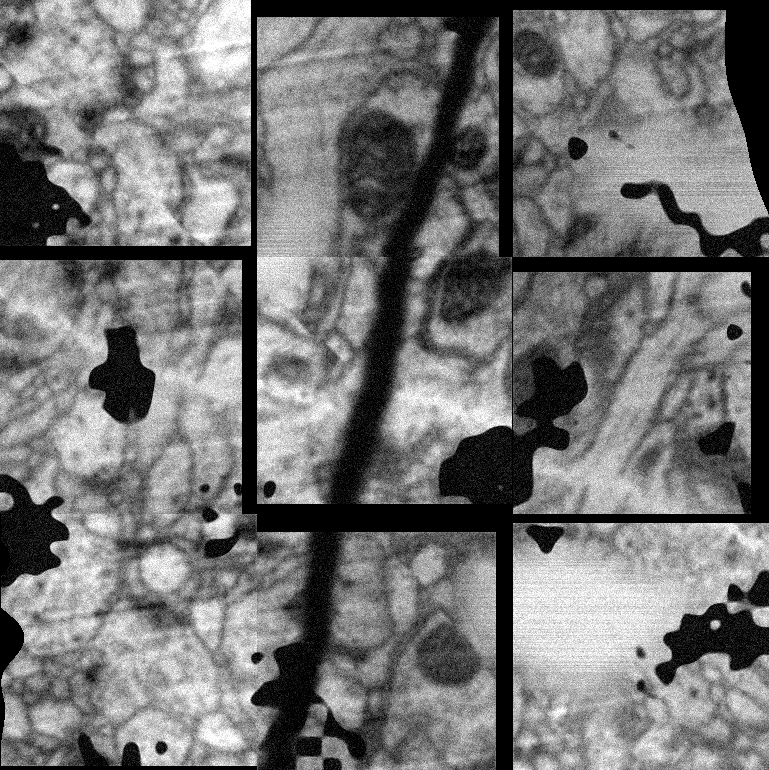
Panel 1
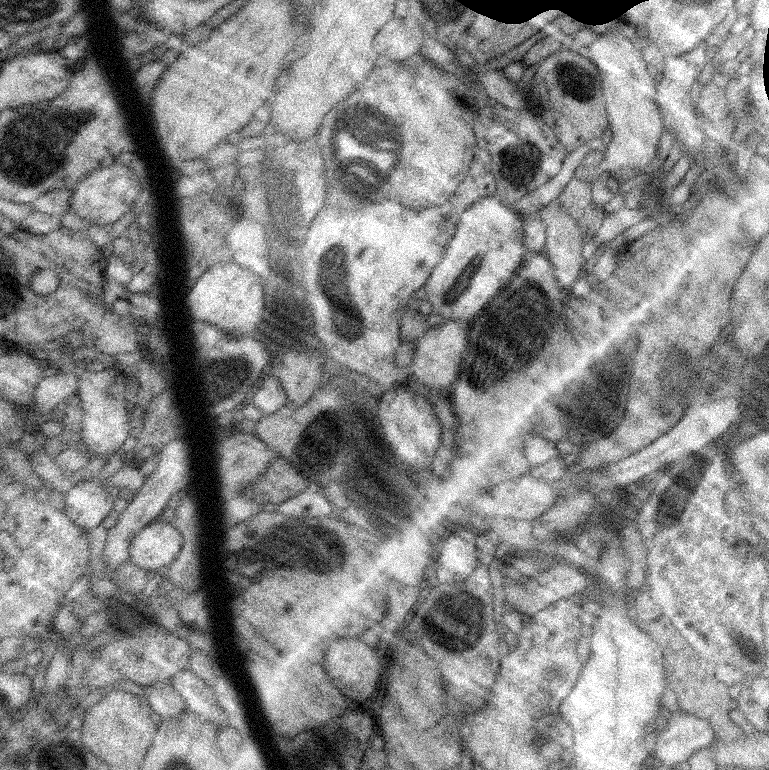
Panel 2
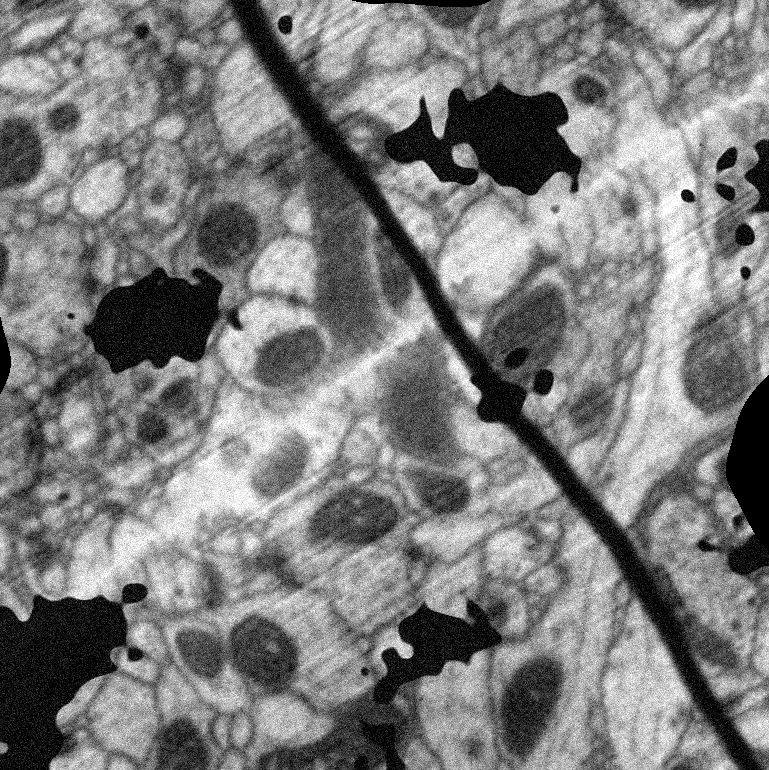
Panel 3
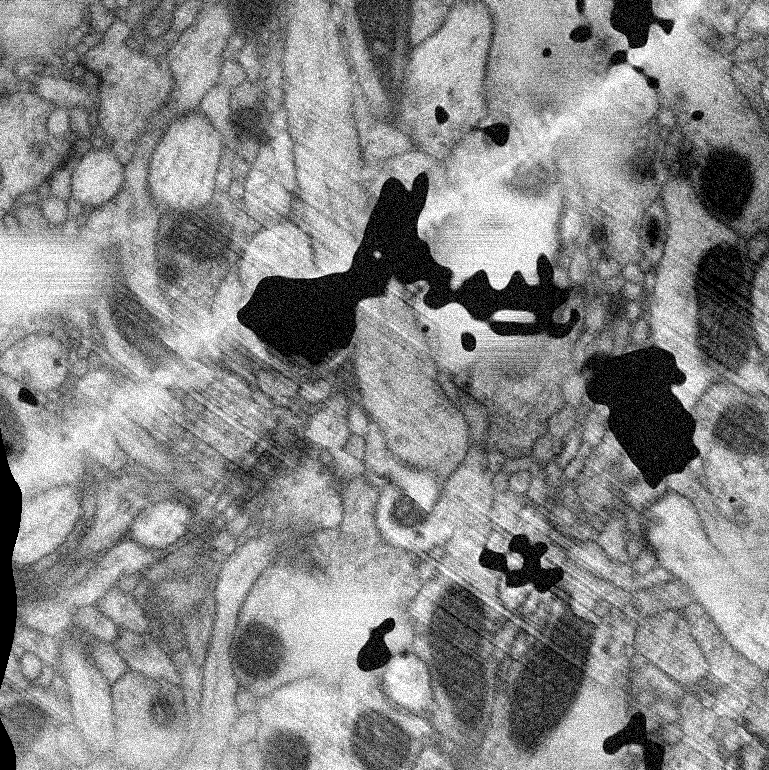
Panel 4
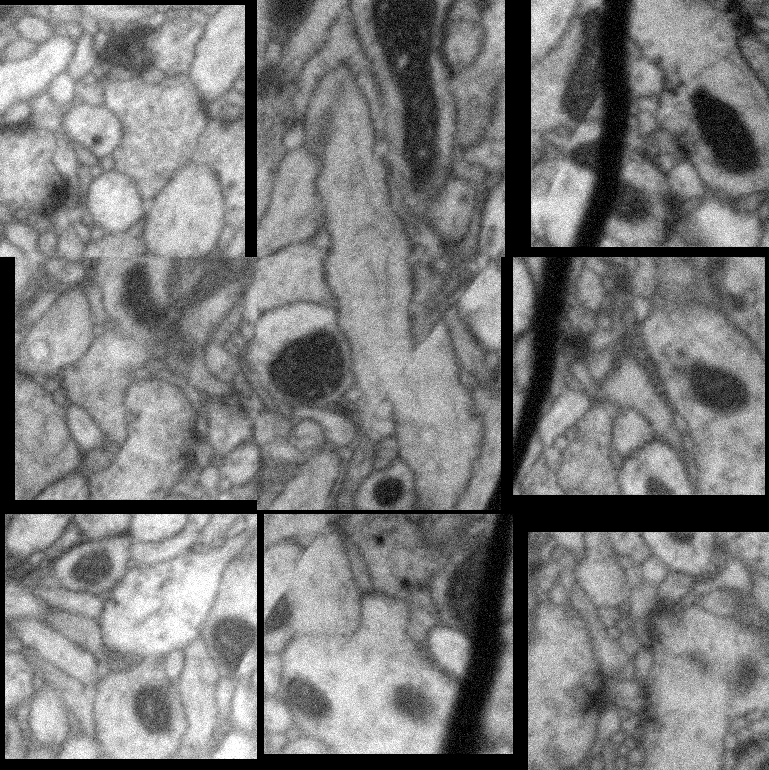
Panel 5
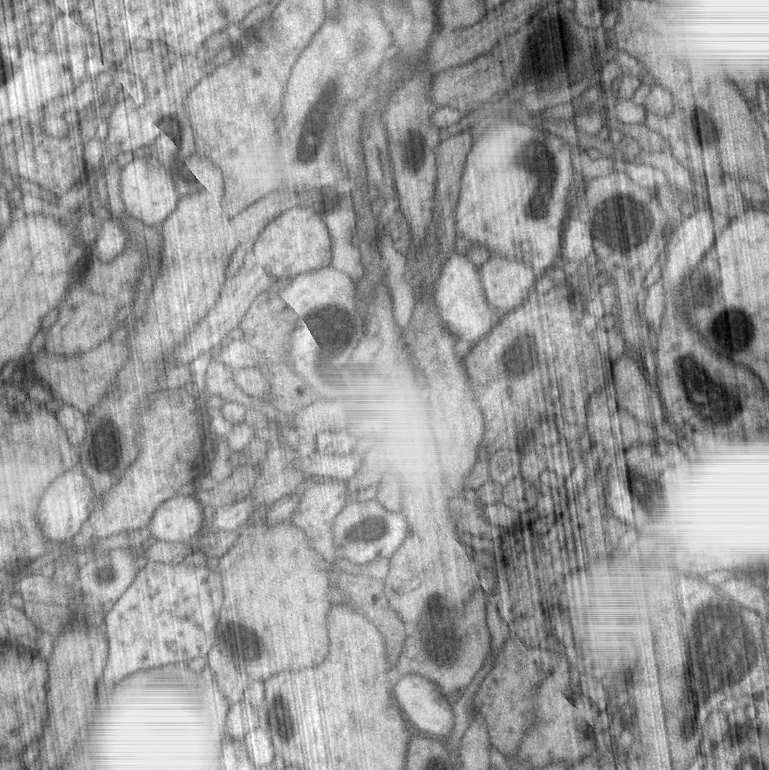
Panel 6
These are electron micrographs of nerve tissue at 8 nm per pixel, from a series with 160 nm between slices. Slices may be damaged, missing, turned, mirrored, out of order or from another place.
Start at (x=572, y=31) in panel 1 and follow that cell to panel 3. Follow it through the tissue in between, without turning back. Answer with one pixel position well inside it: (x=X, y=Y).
(x=693, y=380)

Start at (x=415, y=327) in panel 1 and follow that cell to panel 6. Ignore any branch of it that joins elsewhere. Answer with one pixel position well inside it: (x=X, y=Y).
(x=507, y=283)

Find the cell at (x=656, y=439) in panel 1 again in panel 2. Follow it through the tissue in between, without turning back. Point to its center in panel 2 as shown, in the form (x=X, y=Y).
(x=709, y=583)

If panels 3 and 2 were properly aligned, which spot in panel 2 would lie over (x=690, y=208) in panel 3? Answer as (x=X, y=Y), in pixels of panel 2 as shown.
(x=679, y=217)

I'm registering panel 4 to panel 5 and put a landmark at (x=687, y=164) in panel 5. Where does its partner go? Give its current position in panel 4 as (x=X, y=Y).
(x=684, y=182)

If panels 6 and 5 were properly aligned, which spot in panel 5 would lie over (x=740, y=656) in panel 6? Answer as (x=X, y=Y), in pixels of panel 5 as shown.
(x=765, y=668)

